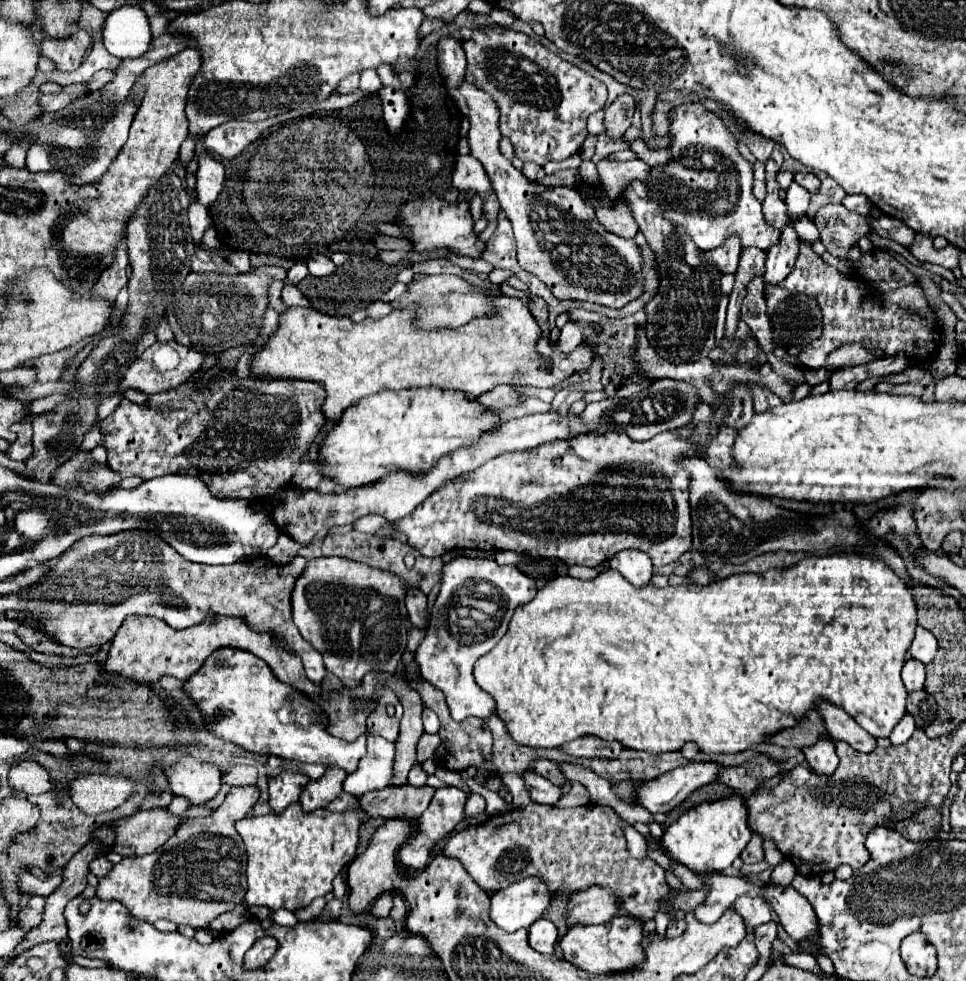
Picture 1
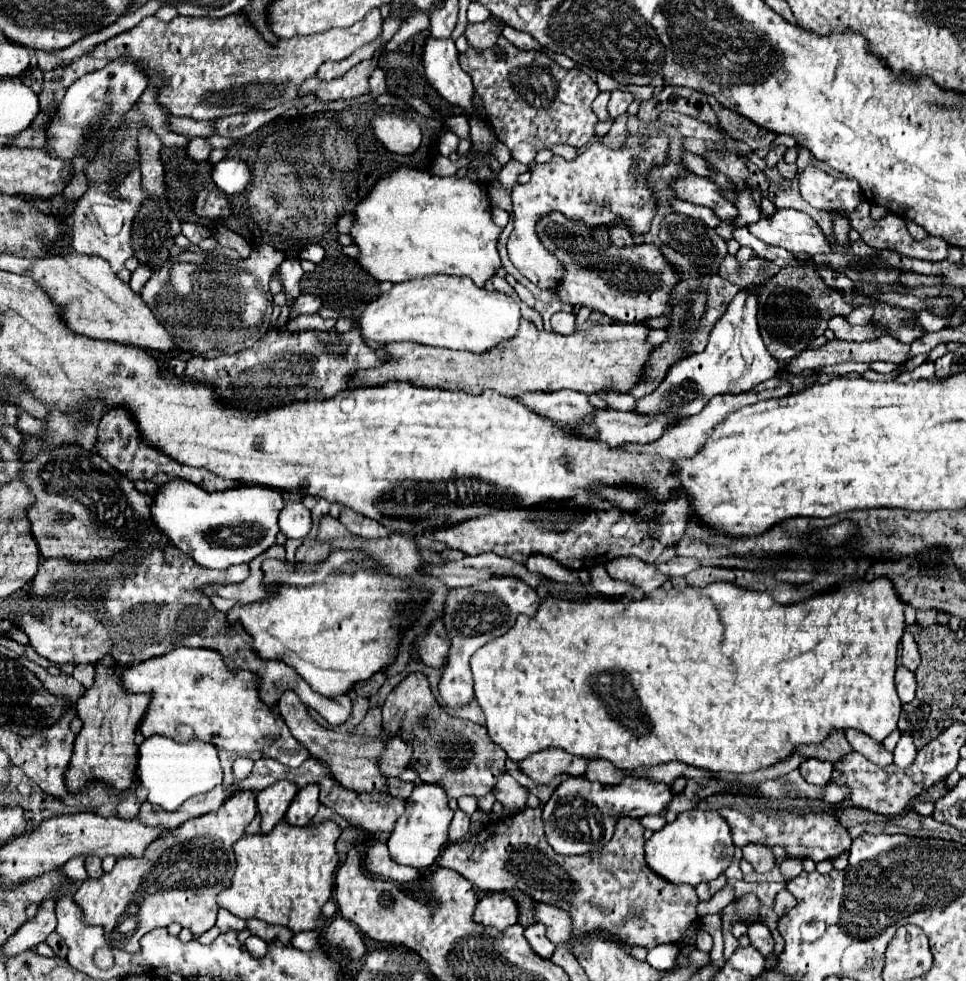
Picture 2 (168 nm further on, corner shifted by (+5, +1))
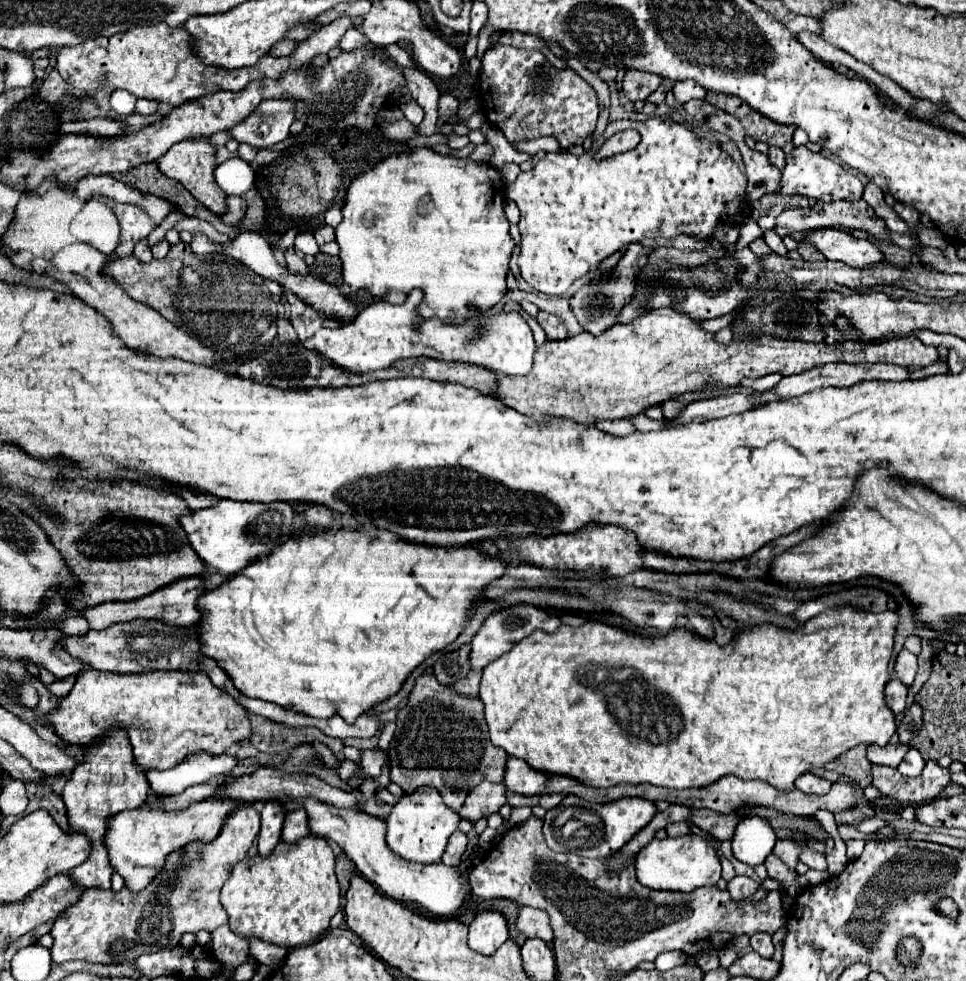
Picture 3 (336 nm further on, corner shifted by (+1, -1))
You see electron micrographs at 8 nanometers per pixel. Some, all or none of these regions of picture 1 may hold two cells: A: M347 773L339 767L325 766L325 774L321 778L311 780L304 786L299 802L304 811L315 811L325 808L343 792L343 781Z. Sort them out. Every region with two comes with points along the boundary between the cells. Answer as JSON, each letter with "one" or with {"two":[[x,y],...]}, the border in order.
{"A":"one"}

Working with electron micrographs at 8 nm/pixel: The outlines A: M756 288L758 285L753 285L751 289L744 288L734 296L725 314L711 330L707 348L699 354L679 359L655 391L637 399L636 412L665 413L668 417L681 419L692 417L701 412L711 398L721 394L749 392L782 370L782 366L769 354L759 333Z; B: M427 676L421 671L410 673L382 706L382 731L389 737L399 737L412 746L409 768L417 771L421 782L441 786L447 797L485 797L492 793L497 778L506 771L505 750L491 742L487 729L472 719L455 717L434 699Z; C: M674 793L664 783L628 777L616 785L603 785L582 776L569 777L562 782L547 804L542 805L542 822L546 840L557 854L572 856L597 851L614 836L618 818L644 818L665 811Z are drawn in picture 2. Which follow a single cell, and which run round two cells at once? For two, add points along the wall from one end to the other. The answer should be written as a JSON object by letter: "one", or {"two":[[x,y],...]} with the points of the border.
{"A":"one","B":"one","C":"one"}

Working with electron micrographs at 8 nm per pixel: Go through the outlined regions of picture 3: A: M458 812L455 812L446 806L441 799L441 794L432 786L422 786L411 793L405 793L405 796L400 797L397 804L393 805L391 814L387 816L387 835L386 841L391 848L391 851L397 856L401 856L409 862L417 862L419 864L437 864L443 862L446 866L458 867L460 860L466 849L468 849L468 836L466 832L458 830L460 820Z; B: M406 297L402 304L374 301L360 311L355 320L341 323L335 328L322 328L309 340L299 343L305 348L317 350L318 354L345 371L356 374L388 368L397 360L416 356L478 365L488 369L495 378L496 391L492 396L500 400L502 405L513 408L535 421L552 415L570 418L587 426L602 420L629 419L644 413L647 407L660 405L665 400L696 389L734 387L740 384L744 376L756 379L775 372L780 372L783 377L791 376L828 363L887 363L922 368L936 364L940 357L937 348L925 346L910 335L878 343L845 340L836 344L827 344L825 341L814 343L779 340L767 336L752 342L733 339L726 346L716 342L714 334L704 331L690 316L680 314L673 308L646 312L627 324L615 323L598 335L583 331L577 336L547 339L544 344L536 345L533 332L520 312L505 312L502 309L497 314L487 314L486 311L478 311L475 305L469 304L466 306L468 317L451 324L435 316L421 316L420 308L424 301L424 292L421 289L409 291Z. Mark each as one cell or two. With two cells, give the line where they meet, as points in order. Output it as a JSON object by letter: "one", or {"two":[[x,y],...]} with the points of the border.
{"A":{"two":[[457,828],[446,841],[441,861]]},"B":{"two":[[536,345],[532,363],[526,373],[519,375],[494,369],[490,371]]}}

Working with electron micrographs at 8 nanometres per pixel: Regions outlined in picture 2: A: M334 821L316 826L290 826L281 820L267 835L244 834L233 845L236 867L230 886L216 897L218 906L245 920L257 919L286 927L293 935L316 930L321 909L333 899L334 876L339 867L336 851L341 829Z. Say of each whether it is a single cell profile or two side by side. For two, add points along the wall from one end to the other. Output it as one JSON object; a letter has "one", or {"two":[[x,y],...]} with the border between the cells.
{"A":"one"}

